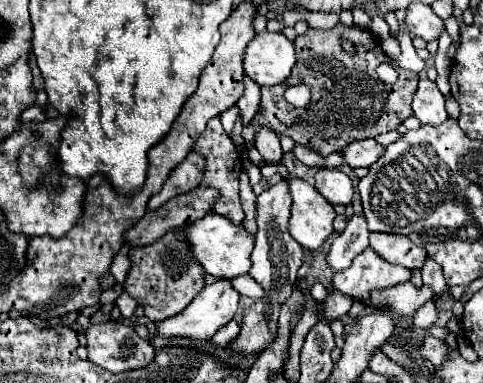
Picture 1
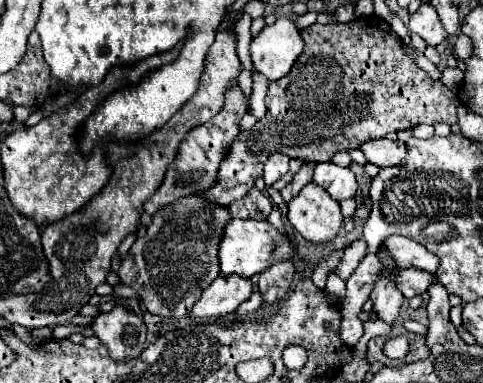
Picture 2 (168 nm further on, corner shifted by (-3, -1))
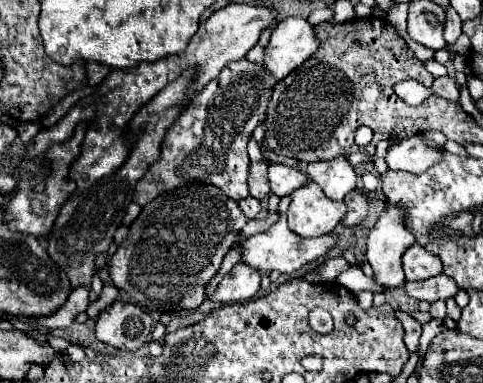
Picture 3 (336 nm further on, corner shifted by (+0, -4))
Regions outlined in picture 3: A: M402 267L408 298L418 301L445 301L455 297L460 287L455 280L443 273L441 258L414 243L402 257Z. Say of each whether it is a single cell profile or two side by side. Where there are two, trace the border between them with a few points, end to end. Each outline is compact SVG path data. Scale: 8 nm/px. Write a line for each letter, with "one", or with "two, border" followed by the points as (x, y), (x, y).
A: two, border (442, 273), (421, 280), (406, 281)

